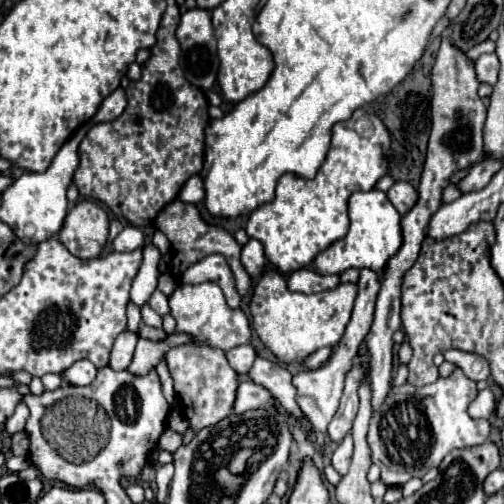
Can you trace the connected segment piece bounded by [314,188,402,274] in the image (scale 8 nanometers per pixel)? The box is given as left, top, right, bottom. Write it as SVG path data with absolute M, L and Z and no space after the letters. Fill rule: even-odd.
M368 190L368 192L352 192L348 200L348 216L350 216L350 230L344 238L322 250L316 260L314 268L318 274L340 274L348 268L370 268L374 272L382 272L388 258L398 252L402 246L402 232L400 232L400 214L390 204L384 192Z

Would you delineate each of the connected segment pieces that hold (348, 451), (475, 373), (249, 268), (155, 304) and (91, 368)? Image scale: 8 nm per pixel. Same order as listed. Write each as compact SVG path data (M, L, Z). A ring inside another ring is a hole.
M348 432L346 438L338 444L338 448L332 454L332 466L344 476L348 466L350 466L350 458L352 458L352 438L350 438L350 432Z
M446 350L444 358L452 362L456 368L460 368L468 378L472 380L486 380L490 376L490 366L484 356L474 354L474 352L464 352L464 350Z
M250 240L244 248L242 248L242 266L246 268L246 272L254 278L260 276L266 268L266 256L264 256L264 248L258 240Z
M156 290L154 294L152 294L152 298L150 298L150 302L148 302L150 306L152 306L152 310L154 312L158 312L160 316L166 316L168 312L170 312L170 306L168 306L168 298L160 292L160 290Z
M78 360L62 376L72 385L88 386L96 378L96 366L90 360Z

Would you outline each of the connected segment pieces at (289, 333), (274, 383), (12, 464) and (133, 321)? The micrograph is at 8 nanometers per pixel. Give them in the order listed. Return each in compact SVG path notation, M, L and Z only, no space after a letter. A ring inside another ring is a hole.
M266 270L252 294L252 326L276 358L280 358L282 362L302 362L314 350L336 346L340 342L350 320L356 296L356 284L338 284L334 290L324 290L322 294L290 292L286 278L278 270Z
M258 355L254 366L250 368L250 378L256 384L268 388L292 418L302 420L304 414L302 414L302 410L298 410L292 374L283 365L278 364L280 363L264 360L262 356Z
M11 456L6 461L6 467L10 473L18 473L30 466L26 456Z
M128 304L128 328L126 330L134 330L134 334L138 334L138 324L142 322L140 318L140 308L136 304Z

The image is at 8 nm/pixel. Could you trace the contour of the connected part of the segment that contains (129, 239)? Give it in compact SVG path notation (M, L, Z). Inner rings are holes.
M126 226L112 242L112 250L116 252L130 252L130 250L136 250L138 246L142 246L144 242L144 234L140 228L136 226Z

